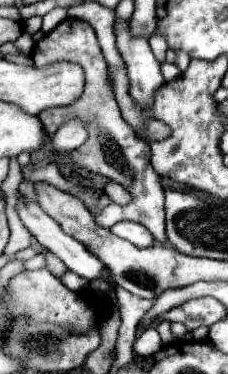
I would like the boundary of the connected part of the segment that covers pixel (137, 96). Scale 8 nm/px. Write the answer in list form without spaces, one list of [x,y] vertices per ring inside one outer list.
[[[116,20],[114,32],[116,32],[118,50],[128,70],[130,96],[140,108],[150,110],[156,90],[164,84],[160,62],[154,58],[146,38],[134,38],[130,34],[128,22]]]

